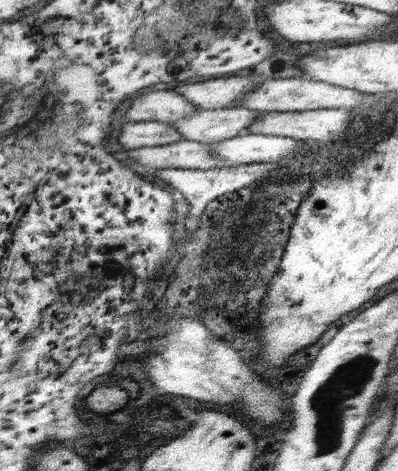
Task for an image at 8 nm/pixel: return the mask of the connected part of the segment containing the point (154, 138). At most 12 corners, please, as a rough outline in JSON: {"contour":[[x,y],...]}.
{"contour":[[127,122],[119,144],[136,149],[184,139],[162,122]]}

